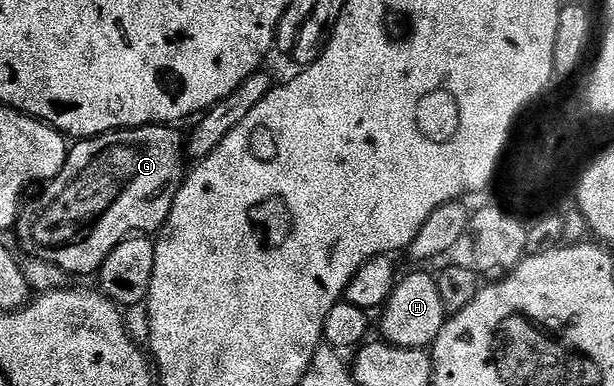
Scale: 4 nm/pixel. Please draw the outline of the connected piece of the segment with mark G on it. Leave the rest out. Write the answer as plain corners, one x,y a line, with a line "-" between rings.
174,126
129,127
126,131
110,131
92,139
76,142
67,152
67,160
54,179
42,188
43,196
31,219
27,213
17,220
17,243
33,259
51,262
68,276
94,276
103,263
121,245
121,241
140,233
155,233
173,209
173,201
185,178
185,139

